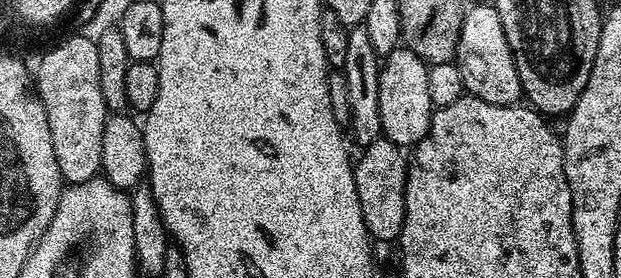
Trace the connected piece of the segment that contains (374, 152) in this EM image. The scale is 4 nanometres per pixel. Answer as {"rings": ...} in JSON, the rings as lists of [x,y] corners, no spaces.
{"rings":[[[384,136],[368,143],[362,150],[365,151],[358,158],[356,155],[353,162],[353,179],[363,224],[367,228],[370,239],[377,241],[378,238],[381,242],[389,242],[392,238],[393,241],[400,239],[401,224],[405,215],[406,155],[402,147],[396,146]]]}

